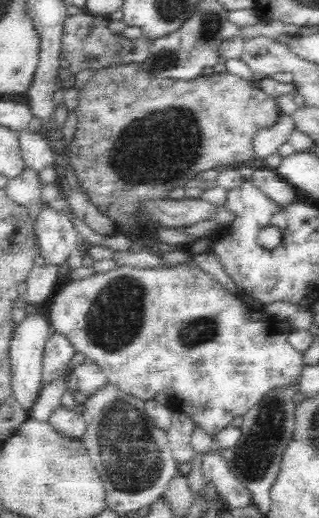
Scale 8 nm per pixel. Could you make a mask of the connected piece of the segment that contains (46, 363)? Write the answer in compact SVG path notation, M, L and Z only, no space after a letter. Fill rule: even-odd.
M52 332L44 349L41 365L41 384L44 387L49 382L61 377L69 362L76 354L76 349L61 333Z

